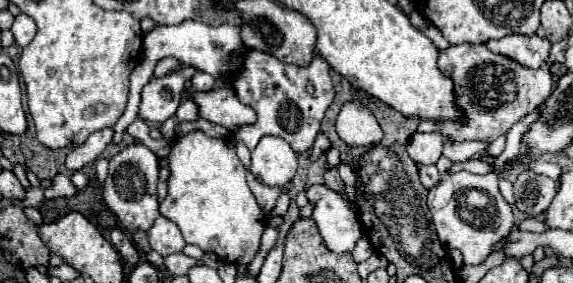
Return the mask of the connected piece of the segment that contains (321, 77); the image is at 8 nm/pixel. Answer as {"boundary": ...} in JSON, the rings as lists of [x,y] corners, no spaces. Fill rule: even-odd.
{"boundary":[[[248,50],[244,54],[244,68],[234,78],[232,86],[240,102],[252,106],[258,114],[256,124],[242,126],[236,132],[232,132],[232,138],[242,140],[248,146],[248,150],[254,150],[260,138],[264,136],[278,136],[286,140],[296,154],[310,150],[316,140],[316,134],[320,132],[324,112],[334,100],[334,84],[330,78],[330,66],[320,54],[316,54],[308,66],[294,66],[294,64],[282,64],[270,54]],[[308,80],[312,80],[316,88],[314,94],[306,94]]]}

